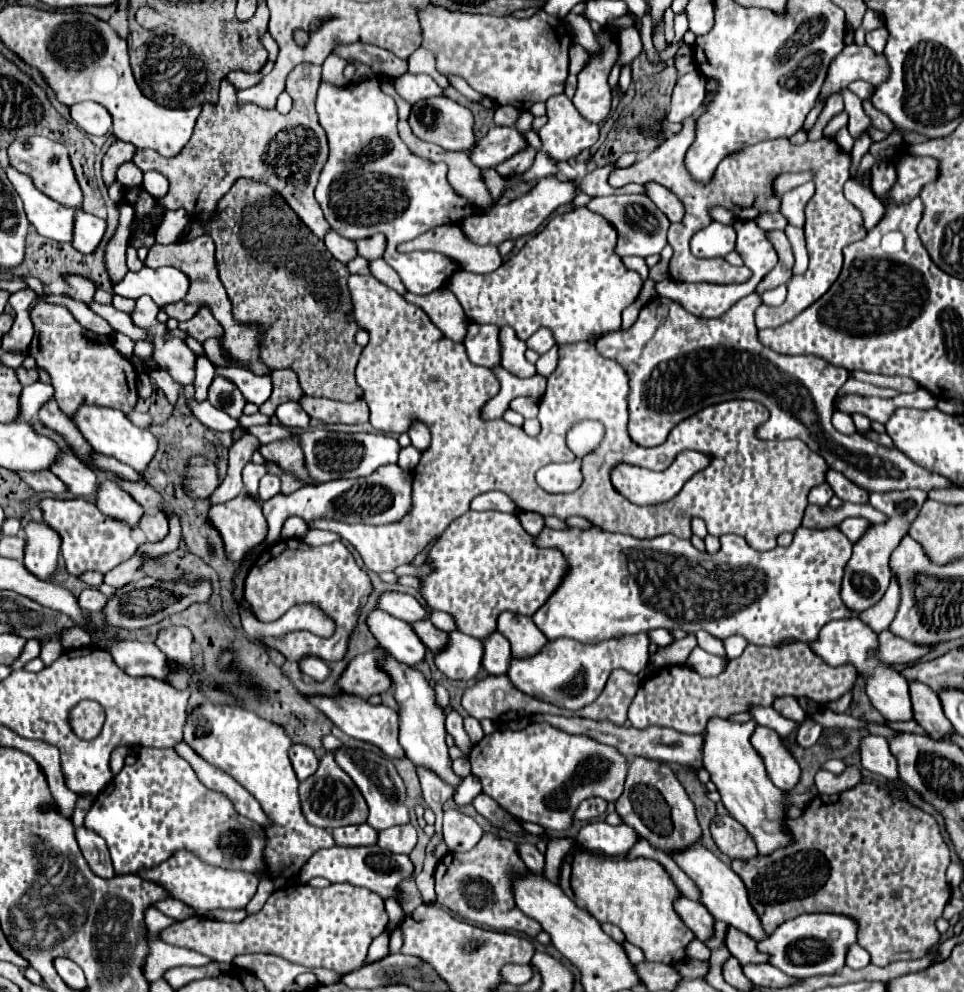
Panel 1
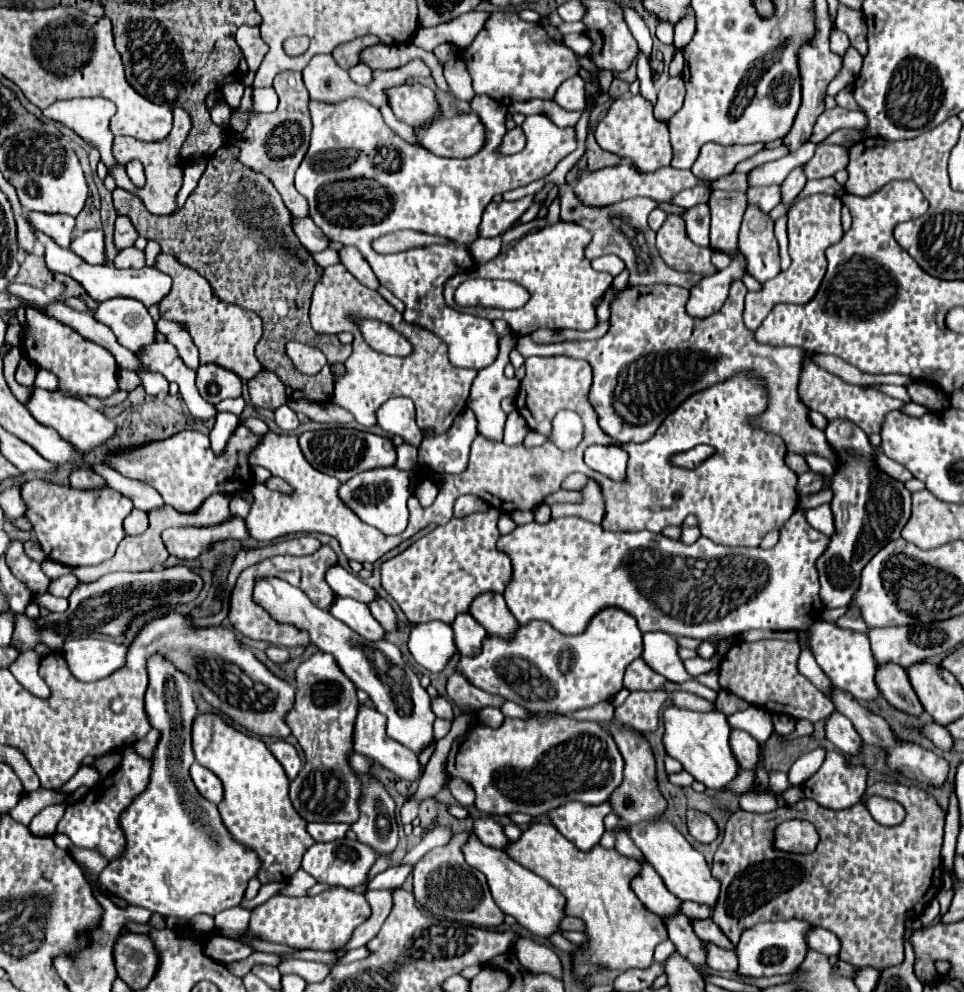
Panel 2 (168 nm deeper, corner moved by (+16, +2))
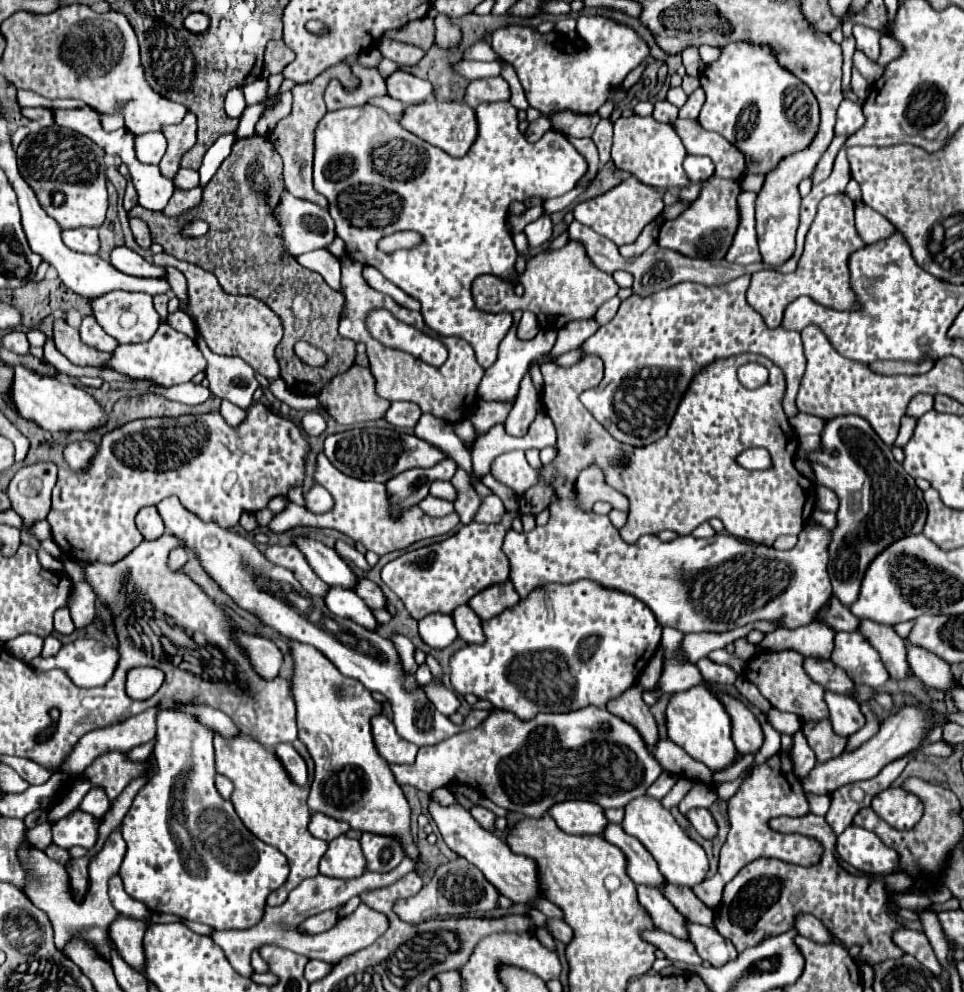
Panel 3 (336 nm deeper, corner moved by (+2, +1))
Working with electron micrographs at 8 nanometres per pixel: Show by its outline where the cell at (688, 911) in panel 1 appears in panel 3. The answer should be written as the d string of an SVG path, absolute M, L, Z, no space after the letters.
M608 824L604 838L626 854L628 876L638 886L650 886L662 892L662 884L666 884L666 878L662 876L662 872L658 872L658 864L654 864L654 858L650 856L650 852L646 852L646 848L634 836L628 836L618 824Z

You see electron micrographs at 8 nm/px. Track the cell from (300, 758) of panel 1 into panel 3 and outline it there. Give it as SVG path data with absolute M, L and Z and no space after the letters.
M278 744L276 746L276 756L284 764L284 768L290 774L290 778L294 780L294 784L298 784L298 786L306 786L308 784L308 768L306 768L306 762L294 750L292 744Z

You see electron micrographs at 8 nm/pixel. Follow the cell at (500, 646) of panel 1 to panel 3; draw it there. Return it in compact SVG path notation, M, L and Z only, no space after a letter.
M460 606L452 612L452 618L458 628L458 636L466 644L484 644L484 630L482 620L476 616L476 612L470 606Z

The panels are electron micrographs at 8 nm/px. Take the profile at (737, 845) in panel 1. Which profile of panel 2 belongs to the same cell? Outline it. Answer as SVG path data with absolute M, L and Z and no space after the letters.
M696 809L686 811L686 823L688 823L688 833L700 843L712 843L718 835L718 827L712 821L712 817Z

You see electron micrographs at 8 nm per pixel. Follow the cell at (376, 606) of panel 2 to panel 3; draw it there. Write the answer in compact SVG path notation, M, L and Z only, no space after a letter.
M358 578L358 584L354 588L354 592L374 610L386 610L386 596L382 592L382 588L374 582L370 582L368 578Z

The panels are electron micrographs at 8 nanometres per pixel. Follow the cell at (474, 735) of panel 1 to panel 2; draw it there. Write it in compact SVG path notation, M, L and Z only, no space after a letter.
M438 695L438 697L432 699L432 711L434 711L436 717L452 719L452 703L446 697L442 697L442 695Z

